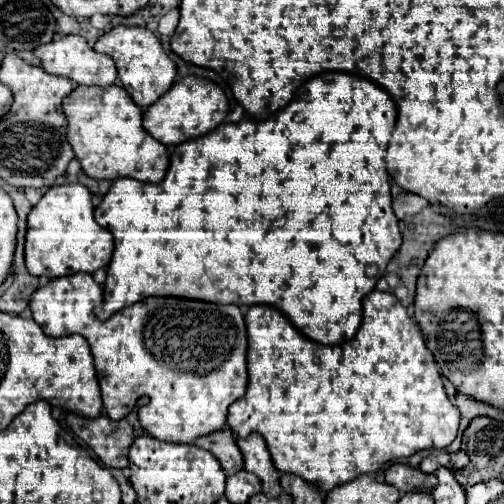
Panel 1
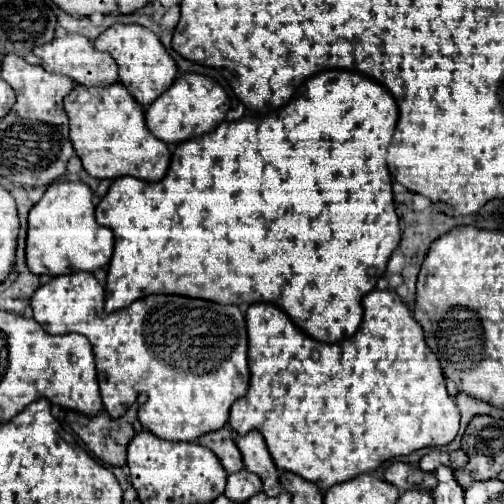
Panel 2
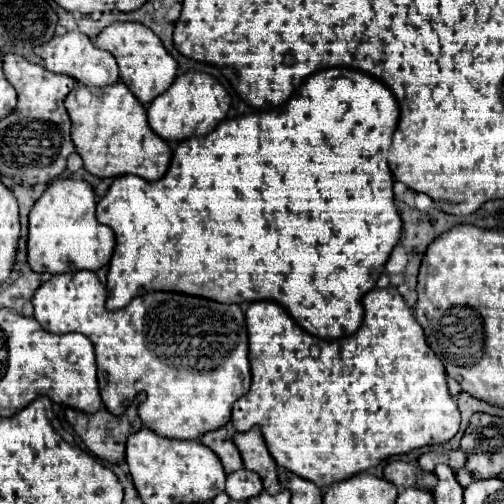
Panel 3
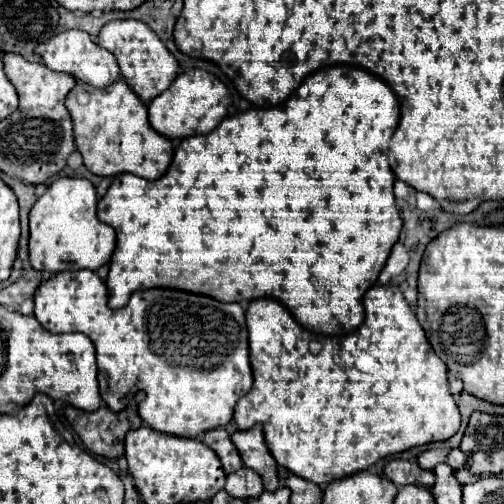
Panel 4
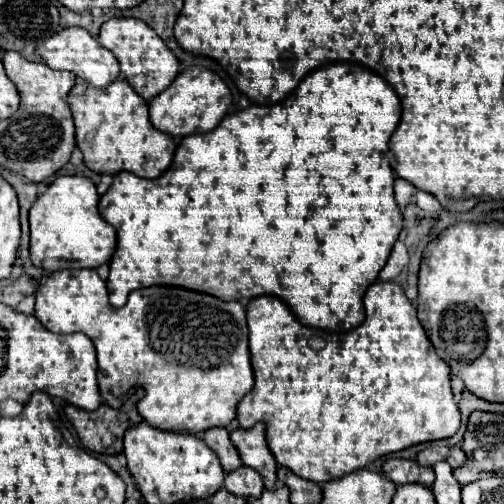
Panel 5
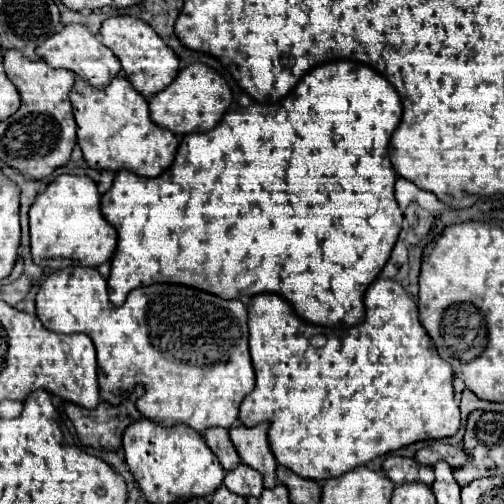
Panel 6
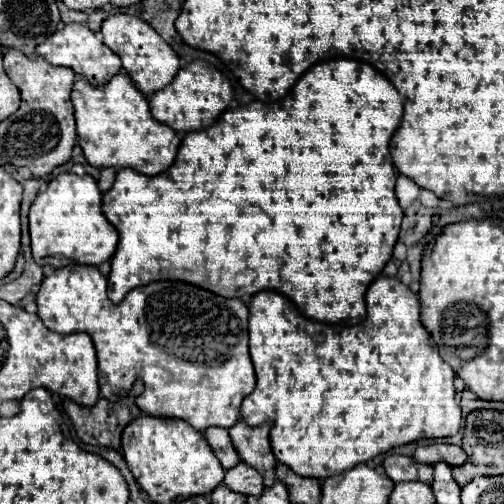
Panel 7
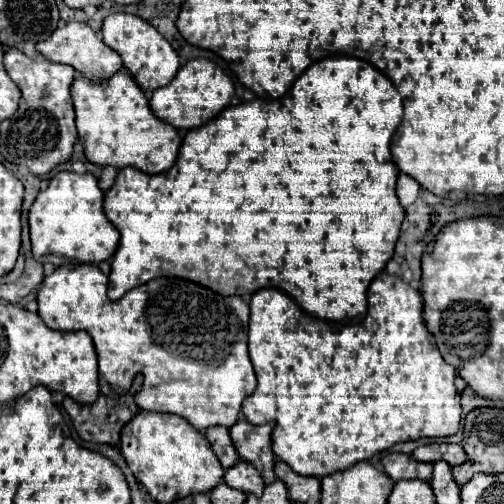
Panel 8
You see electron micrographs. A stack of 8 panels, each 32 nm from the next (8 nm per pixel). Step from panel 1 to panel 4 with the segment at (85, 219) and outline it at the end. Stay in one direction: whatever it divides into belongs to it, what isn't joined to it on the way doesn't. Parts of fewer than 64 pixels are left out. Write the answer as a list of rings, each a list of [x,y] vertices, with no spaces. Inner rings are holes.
[[[58,178],[48,190],[36,200],[30,210],[30,264],[34,270],[46,272],[64,272],[64,270],[98,270],[110,262],[110,256],[116,246],[114,228],[102,224],[96,216],[96,190],[86,178]]]

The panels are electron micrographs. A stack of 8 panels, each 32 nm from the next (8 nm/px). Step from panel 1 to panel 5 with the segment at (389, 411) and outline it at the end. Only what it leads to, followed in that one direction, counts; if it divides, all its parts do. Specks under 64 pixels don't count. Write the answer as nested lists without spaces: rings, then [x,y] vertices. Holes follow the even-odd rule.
[[[376,282],[368,288],[368,292],[364,294],[364,304],[366,304],[366,320],[350,330],[350,332],[340,332],[340,334],[330,334],[330,332],[318,332],[314,328],[306,328],[302,326],[296,316],[288,310],[288,306],[274,298],[274,296],[260,296],[260,298],[252,298],[248,304],[248,330],[250,330],[250,362],[254,368],[254,388],[240,400],[238,408],[236,408],[236,420],[240,424],[240,428],[250,428],[256,422],[266,424],[266,440],[270,446],[270,452],[274,454],[276,462],[284,468],[290,468],[294,474],[298,474],[300,478],[312,480],[316,484],[324,484],[328,480],[336,480],[340,476],[346,476],[348,472],[366,468],[370,462],[400,452],[404,448],[422,444],[422,442],[432,442],[432,440],[444,440],[450,438],[458,432],[460,428],[460,410],[458,404],[454,402],[452,390],[450,390],[450,368],[444,360],[438,358],[438,354],[434,352],[424,328],[420,326],[418,318],[416,318],[416,308],[412,306],[412,302],[404,296],[404,290],[394,284],[394,282]],[[318,336],[320,340],[324,340],[324,348],[322,350],[312,350],[310,348],[310,340]]]

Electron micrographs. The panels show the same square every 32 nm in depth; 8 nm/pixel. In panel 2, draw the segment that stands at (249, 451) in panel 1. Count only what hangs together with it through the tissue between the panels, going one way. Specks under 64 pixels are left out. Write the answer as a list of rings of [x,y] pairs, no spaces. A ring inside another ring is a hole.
[[[252,430],[246,436],[238,436],[236,446],[242,452],[244,468],[262,478],[264,492],[268,496],[278,496],[282,492],[280,482],[278,482],[278,470],[276,470],[276,464],[270,456],[268,448],[266,448],[262,434],[258,430]]]

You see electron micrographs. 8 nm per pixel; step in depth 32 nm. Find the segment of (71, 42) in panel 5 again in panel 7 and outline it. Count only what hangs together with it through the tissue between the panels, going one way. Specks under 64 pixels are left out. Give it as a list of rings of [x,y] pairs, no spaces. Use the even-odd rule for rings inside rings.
[[[66,24],[58,32],[54,32],[46,42],[42,42],[36,48],[36,54],[42,56],[52,66],[72,68],[76,74],[80,74],[94,86],[106,84],[106,80],[110,80],[112,76],[116,76],[122,70],[120,58],[116,58],[116,54],[110,48],[106,48],[100,36],[94,34],[86,24]]]

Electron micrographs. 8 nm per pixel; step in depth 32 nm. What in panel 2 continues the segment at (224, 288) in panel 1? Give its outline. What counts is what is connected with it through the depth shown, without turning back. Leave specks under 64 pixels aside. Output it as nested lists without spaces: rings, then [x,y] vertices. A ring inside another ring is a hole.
[[[324,70],[308,78],[300,86],[298,94],[284,108],[278,108],[268,116],[246,116],[238,122],[222,122],[216,130],[178,144],[172,152],[170,168],[164,180],[144,182],[132,176],[116,178],[108,194],[96,206],[96,222],[114,232],[114,256],[108,266],[104,314],[112,314],[120,308],[126,308],[128,304],[148,294],[178,294],[236,306],[254,302],[276,304],[292,318],[292,322],[302,332],[320,342],[334,344],[346,340],[348,336],[354,336],[362,322],[362,298],[374,290],[378,276],[382,274],[382,270],[386,270],[392,252],[400,244],[400,218],[396,216],[392,178],[386,168],[386,150],[392,140],[396,122],[398,106],[392,94],[382,84],[350,70]],[[370,266],[378,268],[380,272],[376,276],[368,276],[366,270]]]

